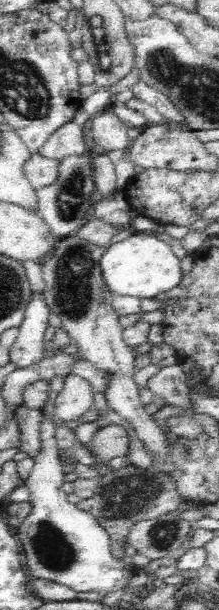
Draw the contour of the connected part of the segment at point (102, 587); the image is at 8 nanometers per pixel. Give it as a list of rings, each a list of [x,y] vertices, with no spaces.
[[[45,404],[40,407],[40,450],[31,457],[34,461],[24,485],[29,491],[31,513],[21,520],[19,543],[27,556],[29,575],[41,580],[55,581],[79,592],[111,593],[123,588],[130,568],[111,556],[110,538],[105,529],[89,513],[83,513],[75,503],[67,500],[63,491],[63,470],[59,462],[59,444],[55,438],[57,425],[54,417],[45,415]]]

